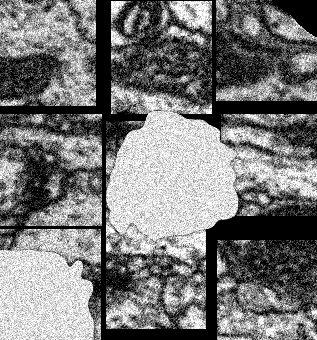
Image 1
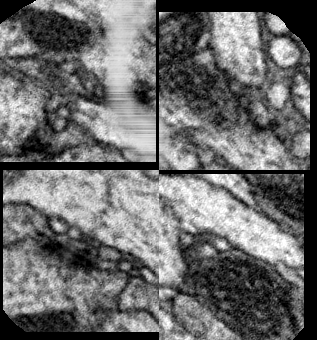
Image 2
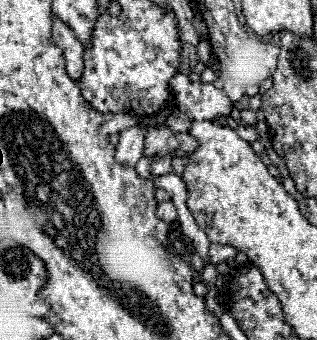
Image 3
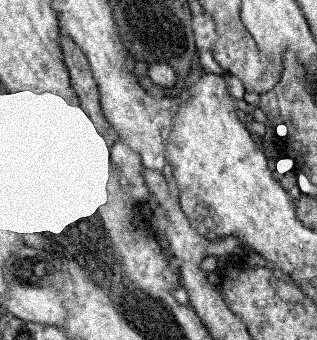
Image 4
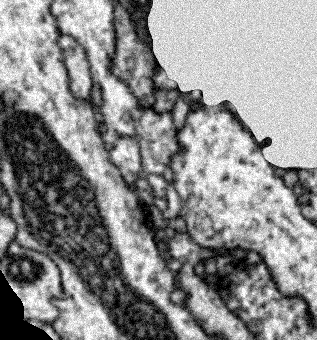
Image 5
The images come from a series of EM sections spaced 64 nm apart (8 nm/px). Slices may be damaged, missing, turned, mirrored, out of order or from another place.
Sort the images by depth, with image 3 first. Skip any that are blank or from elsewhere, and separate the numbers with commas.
3, 5, 4, 1, 2

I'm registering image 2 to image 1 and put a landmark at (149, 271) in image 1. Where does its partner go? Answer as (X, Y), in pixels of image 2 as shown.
(117, 265)

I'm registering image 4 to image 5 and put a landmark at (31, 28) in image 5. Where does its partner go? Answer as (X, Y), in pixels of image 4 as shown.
(32, 26)

